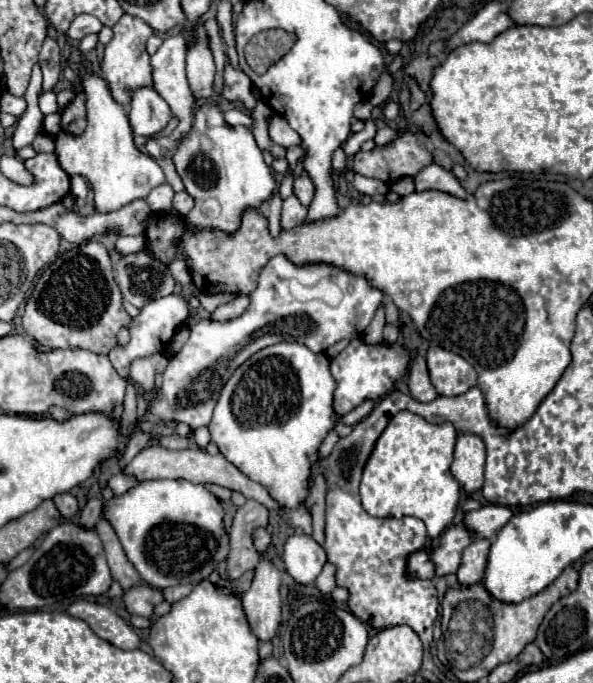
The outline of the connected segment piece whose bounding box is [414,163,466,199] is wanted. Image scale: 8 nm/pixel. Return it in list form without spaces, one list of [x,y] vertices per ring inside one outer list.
[[[436,163],[424,167],[424,169],[414,177],[414,185],[416,185],[416,191],[434,189],[434,191],[442,191],[442,193],[448,193],[448,195],[452,195],[452,197],[458,197],[458,199],[466,199],[466,191],[462,189],[462,185],[460,185],[460,181],[454,177],[454,173],[438,167]]]

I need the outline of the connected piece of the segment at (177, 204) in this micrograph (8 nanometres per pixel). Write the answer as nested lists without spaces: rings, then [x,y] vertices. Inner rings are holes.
[[[186,191],[174,195],[174,209],[176,209],[180,215],[188,215],[192,207],[194,207],[194,199],[192,199]]]

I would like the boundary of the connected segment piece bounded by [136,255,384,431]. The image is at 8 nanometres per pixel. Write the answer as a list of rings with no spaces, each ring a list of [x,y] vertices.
[[[278,255],[268,261],[268,265],[260,271],[260,281],[254,293],[250,293],[250,305],[248,309],[232,319],[232,321],[212,321],[210,317],[200,319],[196,325],[190,327],[190,339],[182,347],[180,353],[176,353],[164,373],[164,383],[162,389],[156,393],[156,397],[150,403],[148,415],[144,421],[138,421],[136,429],[140,431],[152,431],[158,423],[166,421],[182,421],[190,425],[192,429],[204,427],[212,419],[212,409],[218,401],[218,395],[228,381],[228,377],[236,371],[238,365],[242,365],[250,355],[256,351],[276,345],[282,341],[292,341],[292,343],[302,343],[314,353],[324,353],[328,347],[338,343],[340,339],[356,339],[362,337],[364,329],[370,325],[376,309],[382,305],[384,293],[370,287],[364,277],[350,275],[338,267],[332,265],[304,265],[298,267],[290,263],[284,255]]]

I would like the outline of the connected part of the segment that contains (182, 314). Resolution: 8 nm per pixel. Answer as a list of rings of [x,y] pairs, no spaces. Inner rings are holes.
[[[172,293],[164,299],[156,299],[152,303],[146,303],[140,313],[136,317],[132,317],[130,325],[128,325],[128,331],[130,331],[130,343],[126,347],[114,347],[110,351],[110,361],[114,365],[114,369],[118,371],[120,377],[128,377],[128,371],[130,371],[130,363],[134,359],[140,359],[140,357],[150,357],[154,353],[160,353],[168,347],[168,343],[172,341],[178,325],[186,323],[188,319],[188,299],[190,295],[182,295],[182,293]]]

